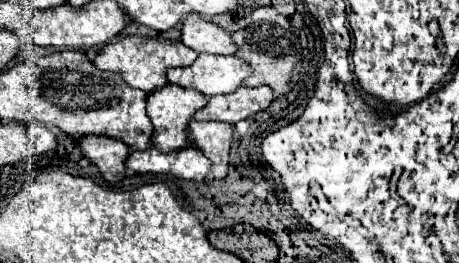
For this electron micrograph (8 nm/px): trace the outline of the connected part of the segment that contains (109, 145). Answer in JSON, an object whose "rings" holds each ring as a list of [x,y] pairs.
{"rings":[[[91,135],[81,137],[77,143],[83,157],[97,165],[107,181],[121,181],[125,177],[125,159],[129,155],[129,147],[123,141]]]}

